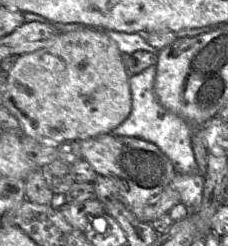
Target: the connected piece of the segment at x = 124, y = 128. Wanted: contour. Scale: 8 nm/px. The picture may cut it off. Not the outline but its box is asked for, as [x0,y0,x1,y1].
[111,65,199,173]

